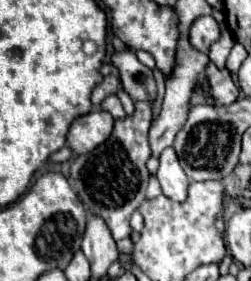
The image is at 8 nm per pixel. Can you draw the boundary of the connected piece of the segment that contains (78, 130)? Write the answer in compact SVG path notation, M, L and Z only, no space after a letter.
M94 109L94 111L74 119L74 123L70 125L70 131L68 131L70 149L76 155L92 151L100 143L104 143L104 139L108 139L108 135L112 133L112 125L114 125L114 117L102 109Z

